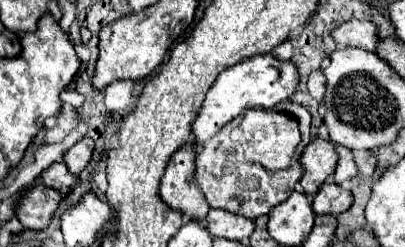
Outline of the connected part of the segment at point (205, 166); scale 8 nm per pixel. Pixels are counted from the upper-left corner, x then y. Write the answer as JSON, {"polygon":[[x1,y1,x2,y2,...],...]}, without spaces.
{"polygon":[[216,138,208,140,208,144,204,144,196,156,196,182,200,184,210,208,222,208,254,220,268,214,270,208,276,206,276,200,252,200,252,184,248,184,248,180,234,182,234,176,224,176,224,168,228,168,228,160,224,160,224,146]]}

